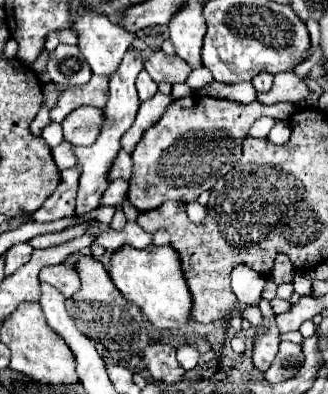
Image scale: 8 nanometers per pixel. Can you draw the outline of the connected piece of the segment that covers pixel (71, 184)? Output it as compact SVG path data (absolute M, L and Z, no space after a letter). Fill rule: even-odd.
M77 168L63 170L57 190L45 200L45 204L37 212L33 212L33 222L45 224L45 222L73 216L75 214L77 184L79 184L79 170Z

